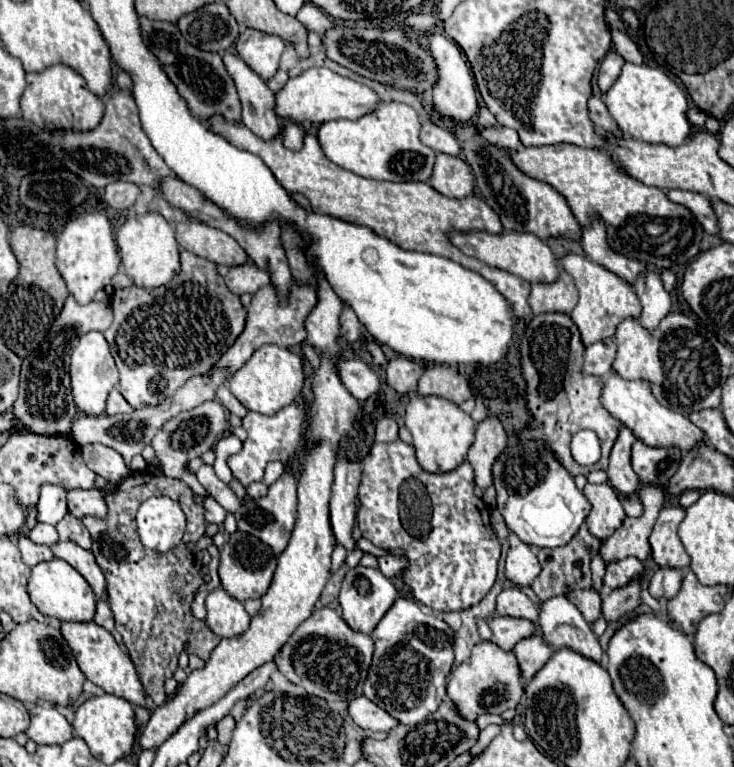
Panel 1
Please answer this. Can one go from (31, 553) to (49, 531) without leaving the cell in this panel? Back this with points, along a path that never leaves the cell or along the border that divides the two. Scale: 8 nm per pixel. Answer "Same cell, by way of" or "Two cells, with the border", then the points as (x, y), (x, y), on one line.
Two cells, with the border (25, 533), (30, 537), (30, 540), (32, 540), (33, 543), (45, 544), (46, 546), (50, 547)

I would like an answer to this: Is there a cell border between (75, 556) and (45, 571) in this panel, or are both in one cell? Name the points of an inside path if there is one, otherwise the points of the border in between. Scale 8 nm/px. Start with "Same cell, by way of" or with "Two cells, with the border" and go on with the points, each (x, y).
Two cells, with the border (55, 557), (65, 560), (72, 568), (78, 570), (86, 579), (86, 582), (90, 584), (97, 597)

